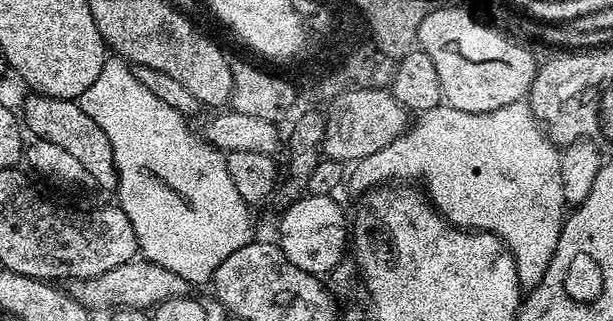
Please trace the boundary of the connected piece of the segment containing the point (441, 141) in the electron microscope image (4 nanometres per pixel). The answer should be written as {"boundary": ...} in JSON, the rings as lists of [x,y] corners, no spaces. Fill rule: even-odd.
{"boundary":[[[524,101],[495,108],[491,112],[463,112],[454,106],[442,104],[434,110],[424,111],[418,118],[421,119],[417,123],[414,121],[393,143],[352,163],[347,174],[347,186],[349,182],[351,189],[364,192],[396,183],[393,182],[396,178],[401,184],[416,183],[413,181],[418,178],[430,203],[446,222],[500,238],[513,253],[521,287],[537,286],[539,280],[543,280],[543,272],[547,272],[557,241],[561,239],[563,219],[567,214],[561,187],[561,150],[553,145],[548,133],[533,117]],[[520,202],[521,214],[513,214]]]}

